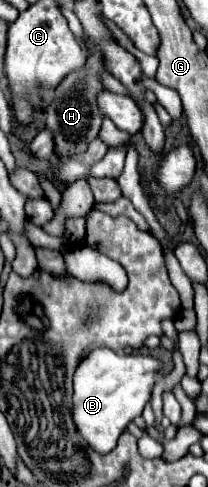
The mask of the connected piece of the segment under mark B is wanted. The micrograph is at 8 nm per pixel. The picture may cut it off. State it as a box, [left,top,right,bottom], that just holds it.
[72,348,162,454]

